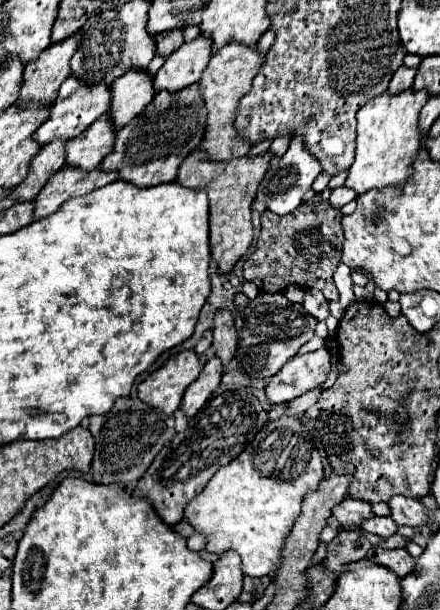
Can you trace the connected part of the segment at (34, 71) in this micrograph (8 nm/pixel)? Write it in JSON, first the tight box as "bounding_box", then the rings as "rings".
{"bounding_box":[17,34,79,106],"rings":[[[73,34],[59,44],[51,44],[33,62],[27,62],[25,84],[21,88],[17,104],[25,104],[29,100],[49,106],[55,102],[59,86],[65,82],[65,78],[71,76],[69,60],[77,52],[79,40],[79,34]]]}

